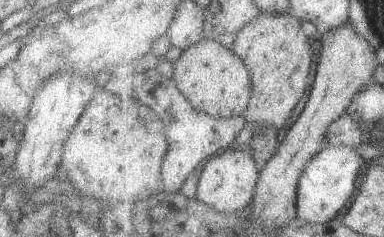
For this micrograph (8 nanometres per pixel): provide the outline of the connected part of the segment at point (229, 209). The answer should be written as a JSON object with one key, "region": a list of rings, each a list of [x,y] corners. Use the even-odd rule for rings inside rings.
{"region":[[[230,148],[224,154],[218,154],[205,164],[202,180],[199,184],[198,199],[213,206],[221,213],[235,214],[236,211],[249,212],[256,199],[258,185],[261,181],[262,169],[251,148]]]}

